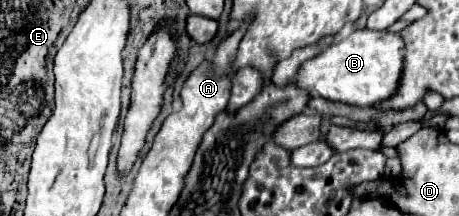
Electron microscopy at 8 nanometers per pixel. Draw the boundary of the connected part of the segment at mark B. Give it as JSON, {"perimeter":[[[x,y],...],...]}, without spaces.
{"perimeter":[[[355,30],[345,40],[331,44],[319,56],[303,62],[295,74],[295,82],[311,96],[321,96],[331,102],[351,106],[375,106],[397,90],[403,52],[405,44],[401,42],[399,34],[385,30]]]}

